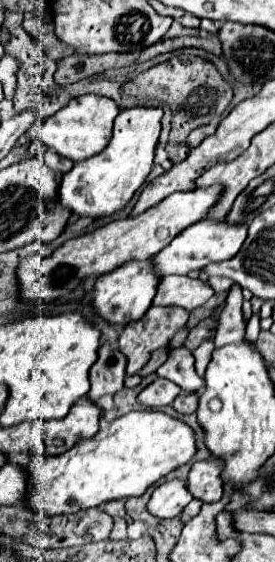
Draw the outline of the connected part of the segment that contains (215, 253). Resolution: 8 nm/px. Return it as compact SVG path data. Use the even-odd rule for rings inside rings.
M202 219L194 225L190 225L188 229L184 229L180 235L174 237L174 241L166 249L162 249L158 255L154 255L154 267L160 277L170 275L170 273L188 275L194 269L204 269L208 263L232 259L240 251L242 243L246 241L246 233L248 233L246 223L230 225L228 221Z

